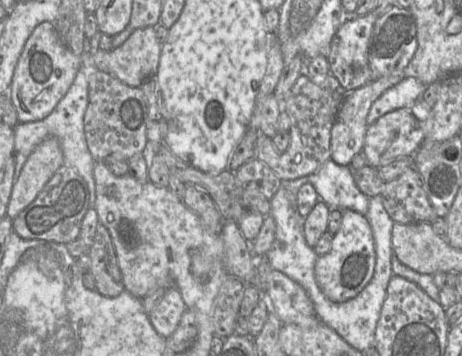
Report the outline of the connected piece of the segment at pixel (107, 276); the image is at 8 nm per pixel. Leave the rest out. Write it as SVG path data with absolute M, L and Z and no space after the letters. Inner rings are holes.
M100 222L88 254L91 259L90 272L96 282L95 290L106 297L116 297L122 293L125 287L116 251L109 231Z

